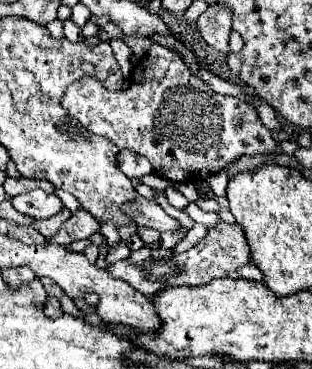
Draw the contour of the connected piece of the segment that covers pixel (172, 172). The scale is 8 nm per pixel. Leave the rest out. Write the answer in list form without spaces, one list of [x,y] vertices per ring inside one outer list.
[[[151,44],[147,54],[135,64],[127,92],[107,94],[107,90],[95,78],[83,78],[65,92],[63,108],[93,134],[109,138],[119,148],[131,148],[143,154],[151,162],[153,172],[157,172],[157,176],[169,178],[171,182],[203,182],[209,176],[221,172],[231,160],[239,156],[273,154],[277,146],[271,132],[261,124],[255,106],[239,98],[213,92],[203,80],[189,72],[177,52],[159,44]]]

